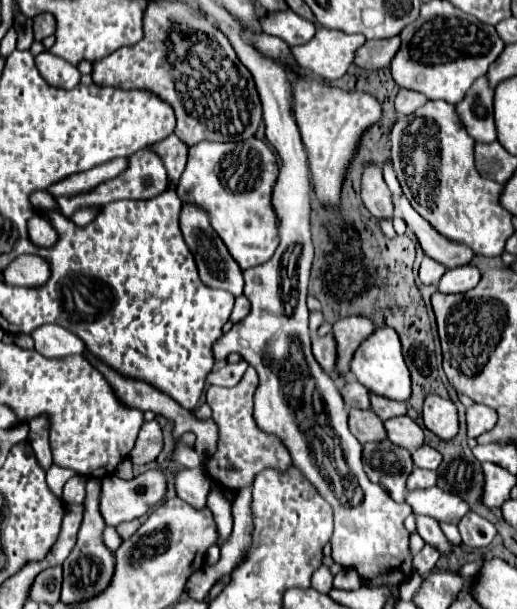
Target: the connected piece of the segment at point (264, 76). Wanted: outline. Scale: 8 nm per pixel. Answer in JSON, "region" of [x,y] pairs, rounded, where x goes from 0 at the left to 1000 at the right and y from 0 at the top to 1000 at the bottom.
{"region":[[[422,41],[422,48],[445,64],[449,80],[456,84],[464,103],[480,110],[480,117],[491,126],[507,179],[511,179],[511,202],[515,202],[515,228],[530,238],[538,255],[545,258],[545,278],[538,287],[538,297],[530,304],[530,346],[542,356],[542,402],[530,415],[530,422],[499,438],[472,445],[472,484],[487,498],[484,517],[449,537],[418,567],[414,567],[414,589],[433,593],[445,576],[468,580],[468,589],[487,599],[503,616],[503,632],[491,649],[491,688],[495,701],[518,714],[530,714],[545,721],[553,737],[565,747],[569,767],[607,793],[611,806],[642,829],[646,836],[646,875],[638,882],[642,895],[642,918],[646,924],[669,928],[673,934],[692,938],[700,951],[700,964],[766,964],[785,951],[785,938],[778,938],[778,928],[789,928],[789,947],[797,944],[797,905],[793,905],[793,875],[781,865],[781,852],[797,842],[797,836],[785,826],[766,826],[747,813],[739,800],[720,793],[704,770],[700,770],[700,731],[673,704],[673,675],[658,652],[658,642],[650,629],[619,606],[611,589],[600,576],[600,547],[596,547],[596,504],[592,504],[592,471],[600,455],[600,435],[607,422],[607,406],[600,392],[600,323],[596,323],[596,278],[592,278],[592,248],[580,228],[576,205],[569,199],[565,186],[565,136],[557,130],[557,120],[545,107],[538,107],[530,97],[507,90],[495,84],[484,71],[476,71],[464,54],[453,54],[449,48],[433,48]]]}

